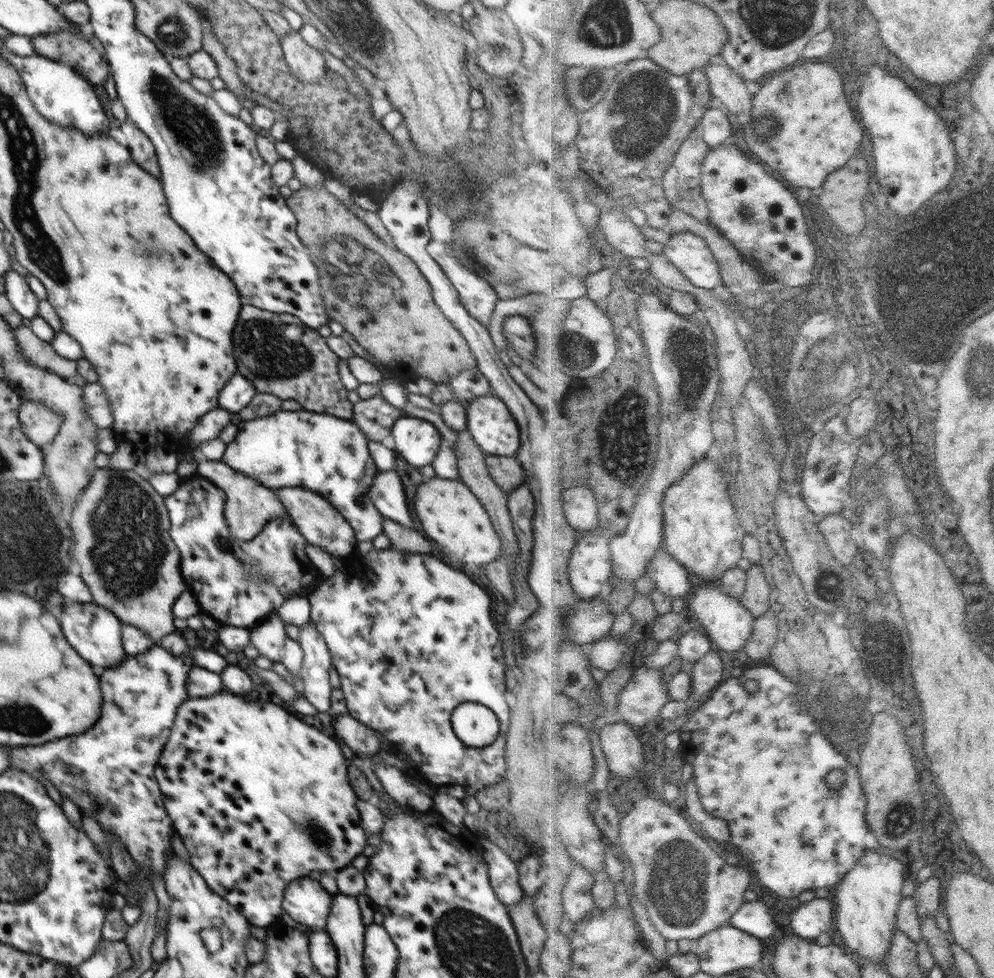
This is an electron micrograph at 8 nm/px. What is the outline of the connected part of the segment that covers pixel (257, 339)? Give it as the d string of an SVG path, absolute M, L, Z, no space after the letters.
M242 305L232 335L237 373L250 380L258 393L272 394L282 401L297 400L304 410L353 422L353 404L348 401L348 390L338 373L341 358L318 334L310 338L310 342L302 342L306 327L294 322L294 318L282 318L251 305Z

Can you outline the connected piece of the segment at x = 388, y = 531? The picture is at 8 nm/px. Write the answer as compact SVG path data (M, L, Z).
M384 519L382 528L382 536L390 539L391 546L394 549L414 554L432 550L430 542L422 534L418 534L416 530L410 530L407 526L396 524L396 522L390 519Z

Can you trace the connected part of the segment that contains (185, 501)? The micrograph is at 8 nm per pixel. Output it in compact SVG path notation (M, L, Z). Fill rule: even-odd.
M200 474L185 478L170 496L165 496L165 507L170 519L169 535L175 542L180 555L180 572L188 590L198 601L201 613L212 614L221 625L250 628L260 622L267 614L276 613L289 596L305 596L314 590L319 578L319 570L310 562L309 545L306 539L284 517L269 520L252 540L237 540L231 535L224 520L223 508L226 493L210 479Z

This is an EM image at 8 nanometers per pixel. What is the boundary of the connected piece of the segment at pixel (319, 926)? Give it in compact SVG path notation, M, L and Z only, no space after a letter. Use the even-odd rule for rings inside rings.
M309 877L294 879L285 888L282 908L294 921L312 930L323 930L332 904L332 894Z

